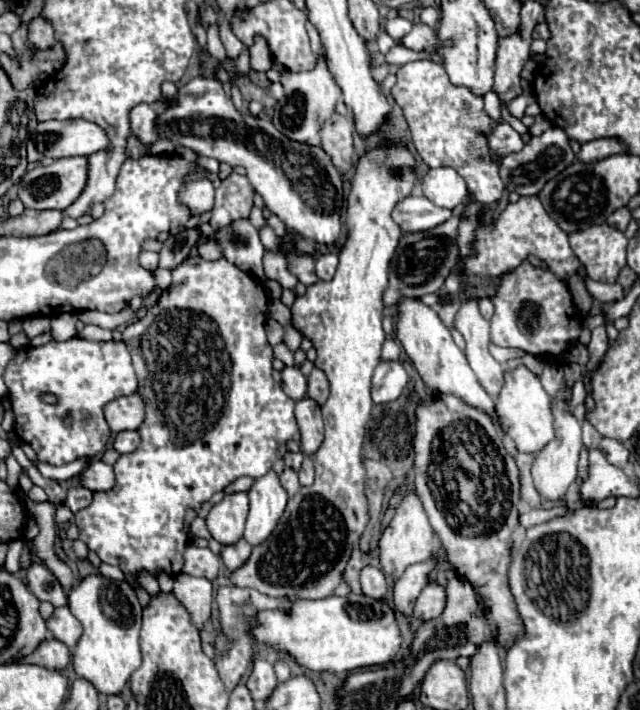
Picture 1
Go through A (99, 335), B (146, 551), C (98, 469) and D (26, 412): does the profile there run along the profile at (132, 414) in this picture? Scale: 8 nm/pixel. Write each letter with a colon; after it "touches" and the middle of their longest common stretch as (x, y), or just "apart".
A: apart
B: touches (143, 409)
C: apart
D: touches (107, 403)

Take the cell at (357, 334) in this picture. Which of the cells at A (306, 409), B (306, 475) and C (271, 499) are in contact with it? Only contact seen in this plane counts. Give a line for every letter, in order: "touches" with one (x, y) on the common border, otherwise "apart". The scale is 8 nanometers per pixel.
A: touches (324, 430)
B: touches (314, 474)
C: touches (275, 526)

